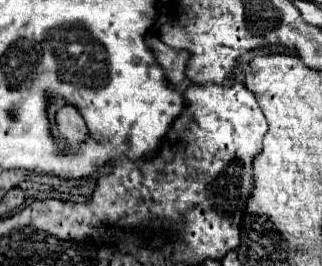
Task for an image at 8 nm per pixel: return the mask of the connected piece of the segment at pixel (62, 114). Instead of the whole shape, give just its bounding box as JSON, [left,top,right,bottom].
[57,105,89,147]

